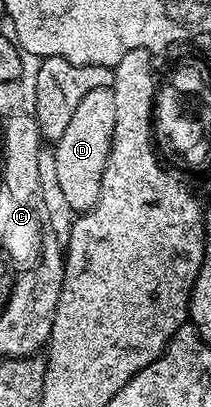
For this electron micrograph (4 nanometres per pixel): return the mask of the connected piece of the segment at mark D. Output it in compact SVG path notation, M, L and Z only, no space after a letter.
M113 88L88 91L84 99L76 106L76 111L60 139L53 146L56 155L56 176L60 182L60 188L66 198L68 207L74 209L75 214L87 213L100 199L100 183L108 163L108 155L112 147L112 131L116 127L116 95Z

